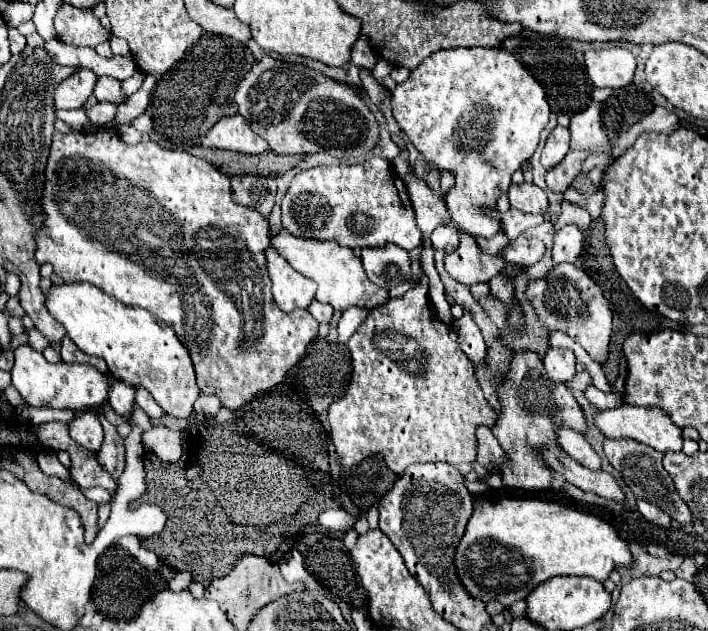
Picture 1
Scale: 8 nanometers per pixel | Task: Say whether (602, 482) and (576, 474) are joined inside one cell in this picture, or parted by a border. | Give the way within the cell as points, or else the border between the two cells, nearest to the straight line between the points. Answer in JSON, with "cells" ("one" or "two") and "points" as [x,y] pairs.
{"cells":"one","points":[[589,476]]}

